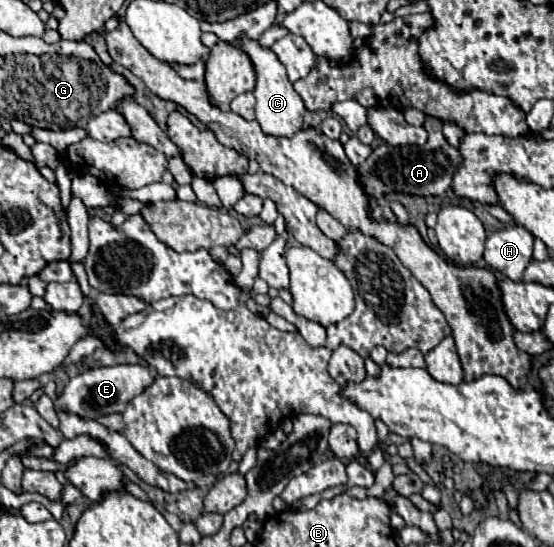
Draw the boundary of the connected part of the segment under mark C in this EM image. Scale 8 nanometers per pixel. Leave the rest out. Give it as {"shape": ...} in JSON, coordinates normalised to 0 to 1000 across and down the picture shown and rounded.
{"shape":[[[437,62],[430,69],[430,80],[458,117],[458,132],[462,132],[462,161],[458,161],[462,219],[469,223],[473,238],[487,249],[527,249],[527,245],[534,245],[545,234],[545,212],[549,212],[552,197],[549,197],[545,179],[538,179],[538,168],[527,161],[527,150],[516,139],[516,124],[509,121],[502,102],[487,88],[477,88],[466,73],[455,73],[455,69]]]}

